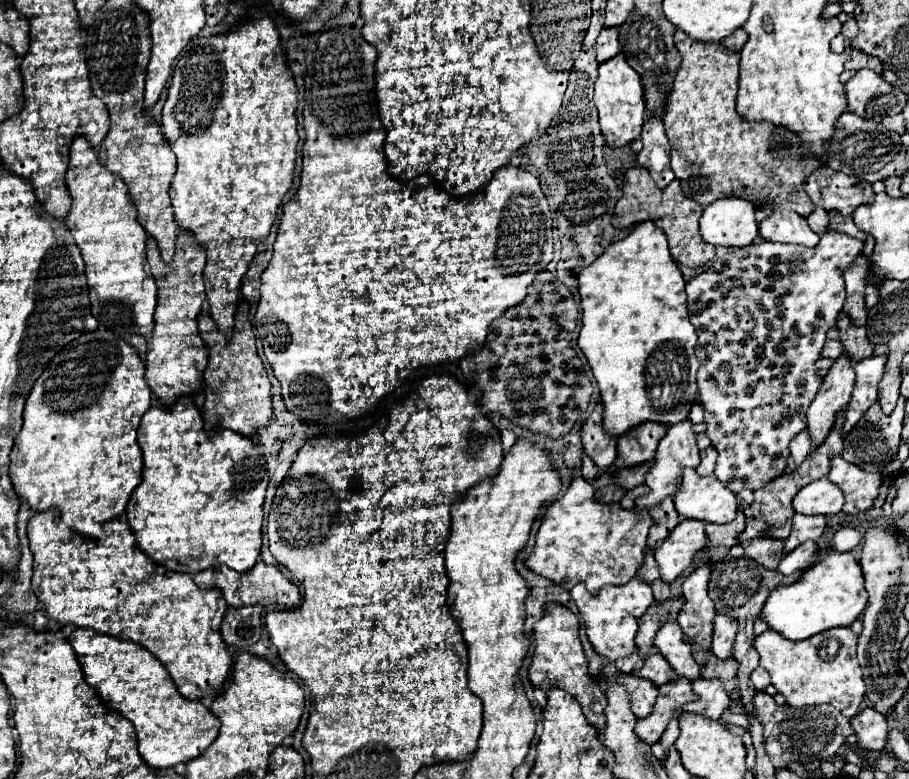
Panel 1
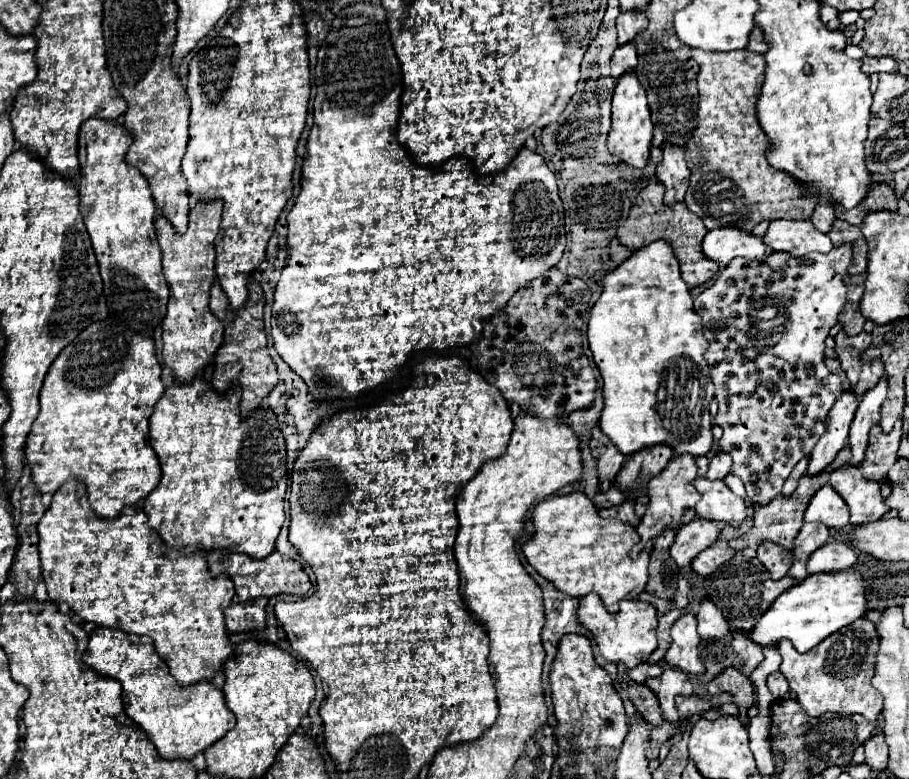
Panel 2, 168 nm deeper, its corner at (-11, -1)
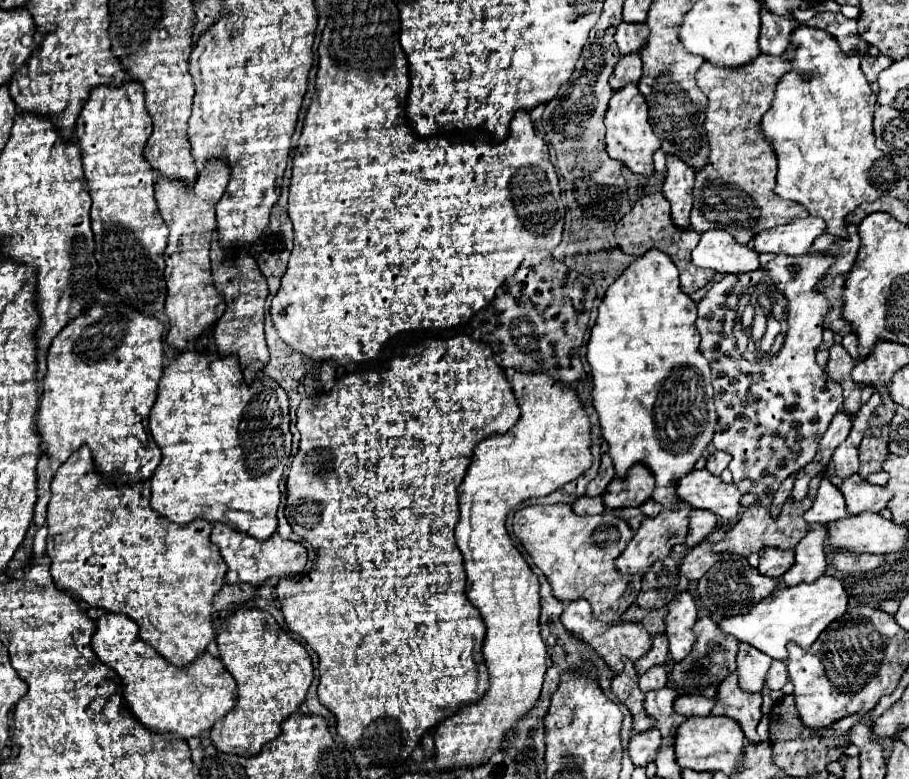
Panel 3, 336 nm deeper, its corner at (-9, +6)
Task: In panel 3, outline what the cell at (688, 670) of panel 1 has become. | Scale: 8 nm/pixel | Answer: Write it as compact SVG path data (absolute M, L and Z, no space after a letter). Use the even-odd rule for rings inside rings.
M679 593L673 603L669 603L669 613L665 617L669 655L673 661L683 661L697 641L693 633L693 623L697 621L697 607L689 593Z

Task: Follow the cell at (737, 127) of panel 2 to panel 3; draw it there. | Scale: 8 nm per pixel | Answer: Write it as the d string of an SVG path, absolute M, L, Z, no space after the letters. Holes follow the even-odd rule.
M765 53L743 67L731 69L705 61L697 71L697 85L709 99L705 111L709 159L707 165L695 173L693 211L689 217L695 231L725 229L737 243L749 243L751 237L767 227L807 217L801 203L783 201L775 195L777 157L761 133L761 117L771 107L775 83L787 71L787 59Z

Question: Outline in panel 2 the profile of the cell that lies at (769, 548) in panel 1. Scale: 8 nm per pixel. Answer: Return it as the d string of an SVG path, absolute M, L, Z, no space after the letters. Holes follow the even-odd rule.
M763 542L763 546L759 546L759 550L757 550L757 558L769 570L773 580L787 576L789 568L793 564L793 552L775 542Z

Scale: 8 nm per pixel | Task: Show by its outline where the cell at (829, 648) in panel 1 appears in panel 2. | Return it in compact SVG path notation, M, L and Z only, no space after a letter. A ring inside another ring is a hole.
M867 618L855 620L851 626L845 626L843 630L837 630L827 638L827 642L821 642L815 646L815 650L809 650L807 654L799 654L791 642L779 642L779 654L783 656L781 672L787 678L791 690L795 690L797 700L801 708L809 716L823 716L825 712L843 712L843 714L861 714L867 720L877 720L883 710L883 696L873 688L871 678L875 674L875 656L879 650L879 634L873 622Z

